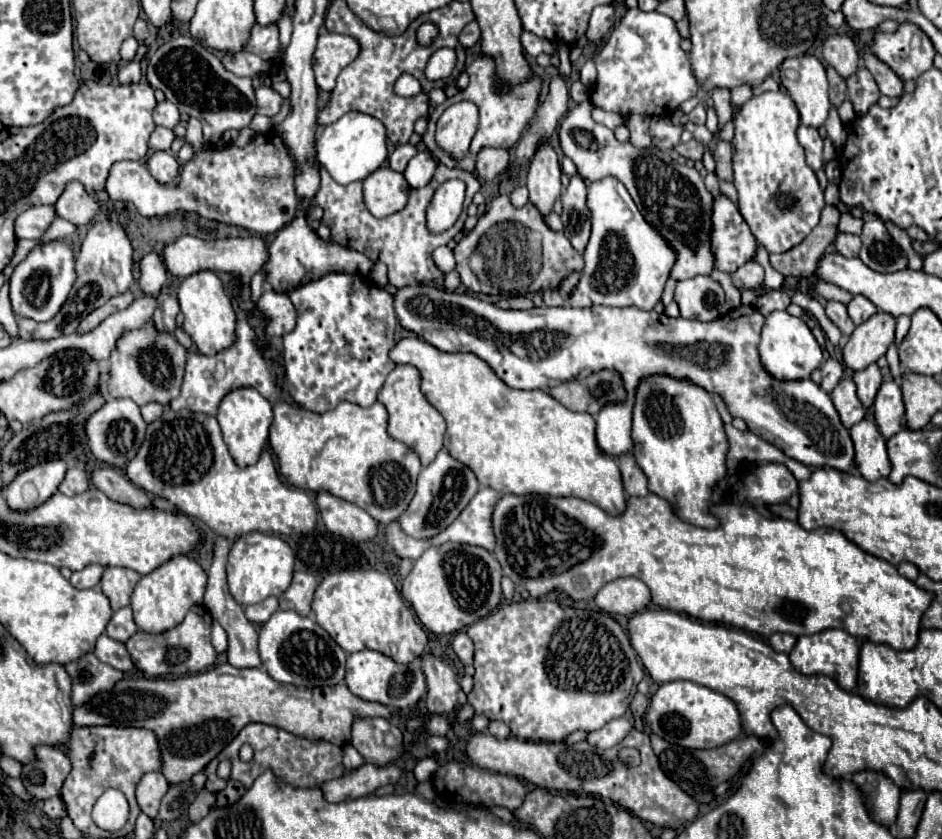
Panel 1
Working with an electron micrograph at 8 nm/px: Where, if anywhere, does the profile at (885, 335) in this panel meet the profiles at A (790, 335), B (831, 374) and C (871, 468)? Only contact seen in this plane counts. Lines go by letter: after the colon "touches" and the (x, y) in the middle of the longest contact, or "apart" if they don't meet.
A: apart
B: touches (842, 363)
C: apart

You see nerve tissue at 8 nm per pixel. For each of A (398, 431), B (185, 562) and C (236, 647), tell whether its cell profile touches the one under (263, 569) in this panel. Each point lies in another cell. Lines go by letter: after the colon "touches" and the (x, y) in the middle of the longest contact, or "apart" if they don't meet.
A: apart
B: apart
C: touches (226, 578)

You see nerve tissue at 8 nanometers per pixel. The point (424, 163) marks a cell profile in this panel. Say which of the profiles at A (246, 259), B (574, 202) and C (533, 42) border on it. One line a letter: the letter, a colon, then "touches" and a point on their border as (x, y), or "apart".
A: apart
B: apart
C: apart

